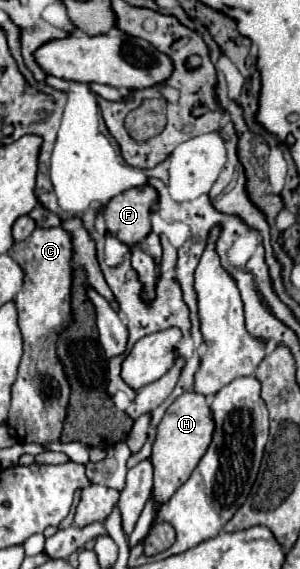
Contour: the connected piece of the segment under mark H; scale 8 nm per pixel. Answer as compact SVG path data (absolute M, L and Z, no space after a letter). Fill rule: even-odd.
M185 392L181 394L163 416L161 424L157 426L157 436L151 452L153 468L155 468L155 484L153 484L153 496L159 502L167 502L173 492L185 484L185 480L191 476L193 468L199 464L201 456L207 452L209 444L213 440L213 414L209 408L209 400L197 392Z

